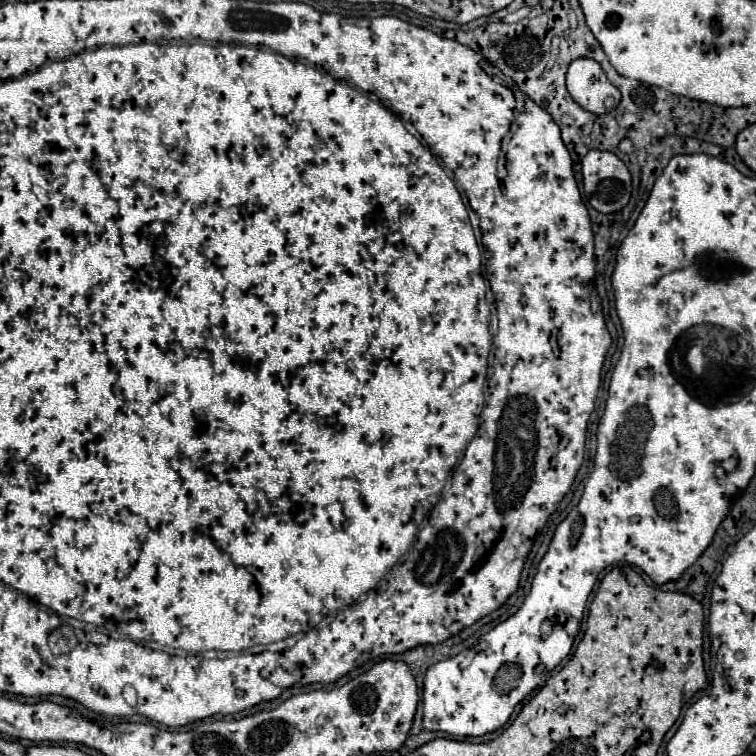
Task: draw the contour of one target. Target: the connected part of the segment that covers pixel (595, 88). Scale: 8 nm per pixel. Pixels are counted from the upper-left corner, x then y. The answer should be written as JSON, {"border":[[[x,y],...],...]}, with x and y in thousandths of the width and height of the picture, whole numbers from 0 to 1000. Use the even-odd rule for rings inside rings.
{"border":[[[762,78],[749,97],[757,131],[786,152],[802,152],[820,136],[820,120],[804,107],[799,91],[786,78]]]}

